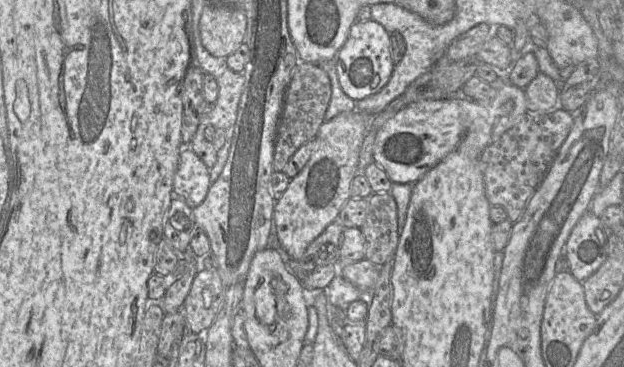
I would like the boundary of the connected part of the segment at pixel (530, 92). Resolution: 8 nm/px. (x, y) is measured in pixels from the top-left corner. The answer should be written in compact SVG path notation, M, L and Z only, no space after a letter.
M539 72L524 88L527 111L550 111L558 107L559 91L557 83Z

